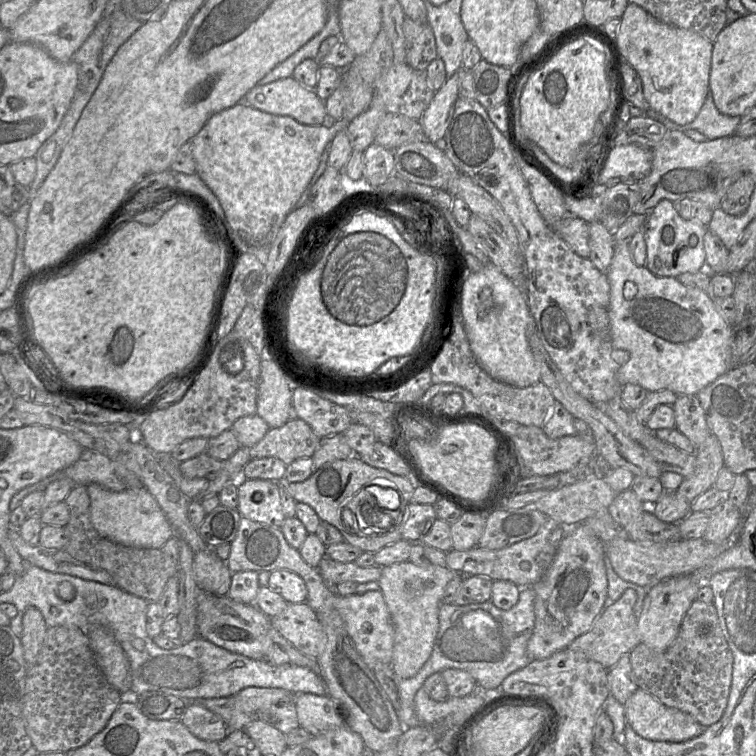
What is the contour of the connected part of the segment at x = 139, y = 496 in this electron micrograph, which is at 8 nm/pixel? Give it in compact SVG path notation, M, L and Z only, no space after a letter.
M96 483L86 486L90 497L90 521L103 537L125 546L136 548L160 548L174 531L155 497L145 488L115 492Z

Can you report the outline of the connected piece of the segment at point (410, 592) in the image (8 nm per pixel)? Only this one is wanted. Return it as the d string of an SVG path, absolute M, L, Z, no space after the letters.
M411 561L382 567L377 581L394 627L392 669L402 679L415 676L431 656L439 629L439 608L447 584L457 572L430 564L418 566Z

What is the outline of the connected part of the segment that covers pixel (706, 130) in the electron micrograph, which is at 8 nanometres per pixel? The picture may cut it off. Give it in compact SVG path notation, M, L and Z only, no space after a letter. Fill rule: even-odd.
M710 89L700 112L689 124L678 125L655 112L653 112L653 118L660 122L667 130L685 132L694 129L704 134L708 140L735 134L741 119L739 116L722 114L714 104Z

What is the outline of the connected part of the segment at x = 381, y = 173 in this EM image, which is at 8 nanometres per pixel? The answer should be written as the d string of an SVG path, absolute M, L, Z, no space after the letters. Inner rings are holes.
M372 143L363 151L364 179L372 186L384 184L395 174L394 153L392 150Z

